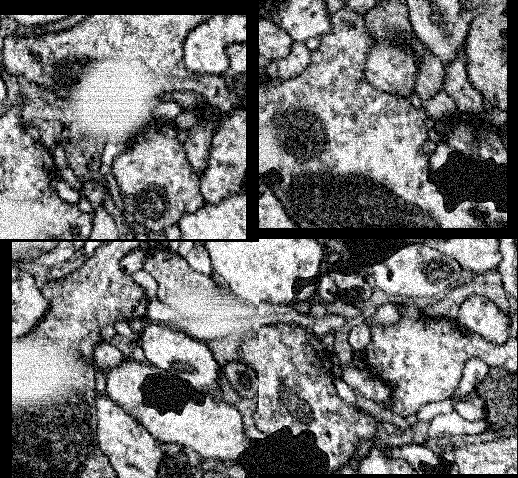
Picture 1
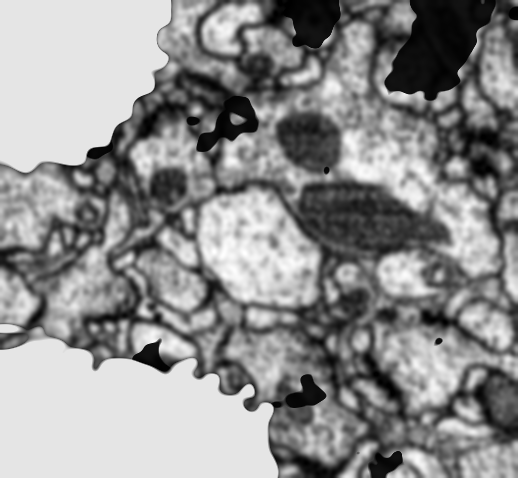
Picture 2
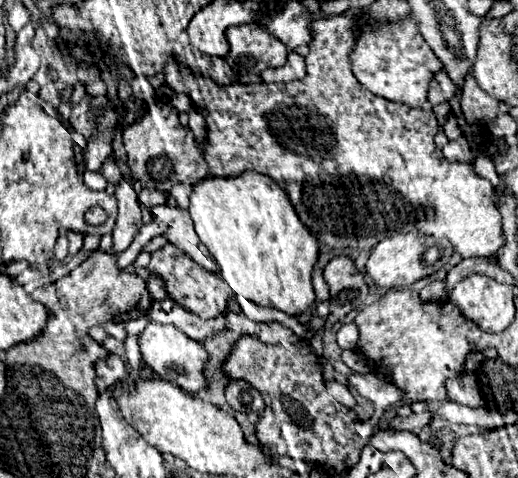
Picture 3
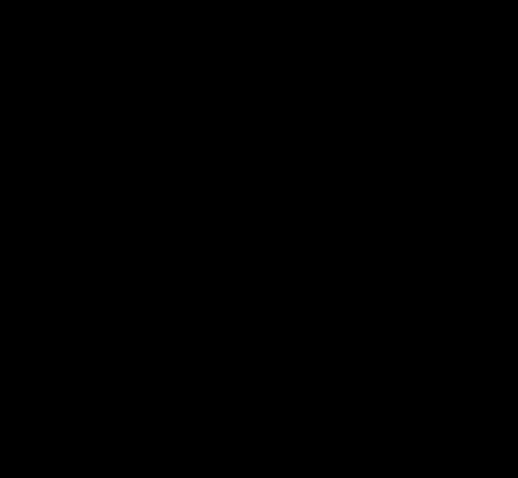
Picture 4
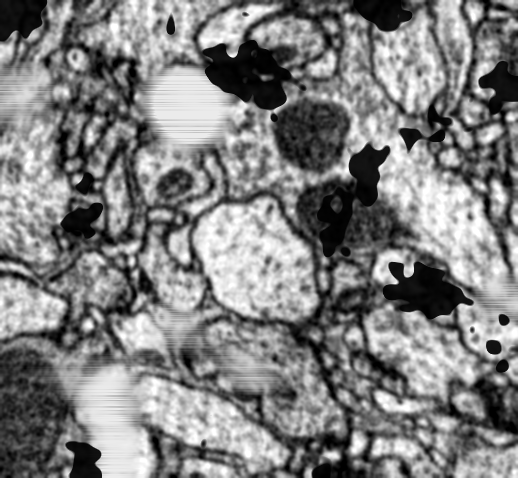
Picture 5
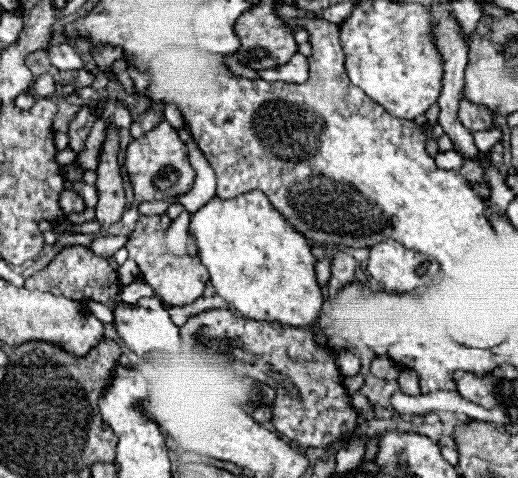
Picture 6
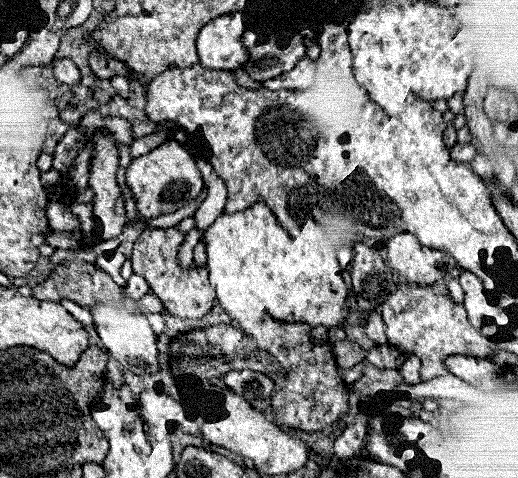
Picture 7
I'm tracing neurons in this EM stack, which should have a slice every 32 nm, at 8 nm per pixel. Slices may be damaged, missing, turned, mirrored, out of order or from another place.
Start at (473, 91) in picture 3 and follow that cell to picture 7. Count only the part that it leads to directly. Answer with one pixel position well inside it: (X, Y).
(499, 105)

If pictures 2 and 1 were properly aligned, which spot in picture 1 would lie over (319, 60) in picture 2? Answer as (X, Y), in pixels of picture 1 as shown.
(307, 49)

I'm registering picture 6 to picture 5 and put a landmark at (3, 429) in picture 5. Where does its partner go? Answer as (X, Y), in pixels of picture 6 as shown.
(36, 432)

